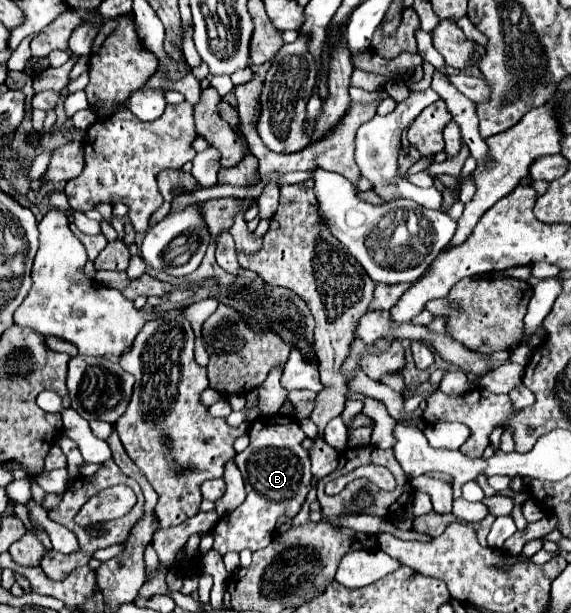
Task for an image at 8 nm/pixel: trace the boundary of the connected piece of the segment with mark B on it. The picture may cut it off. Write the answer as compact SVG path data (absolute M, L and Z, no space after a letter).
M286 415L260 417L250 427L250 445L238 453L236 465L246 483L246 501L224 515L212 529L214 551L226 555L242 549L258 551L272 543L274 527L280 517L298 515L306 501L306 479L310 479L310 455L302 447L306 435L298 427L296 419Z

